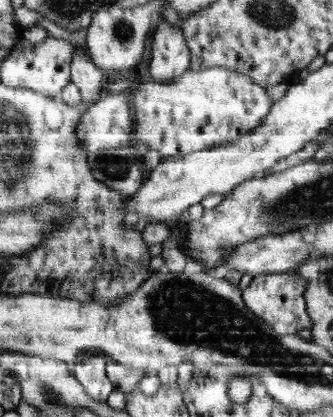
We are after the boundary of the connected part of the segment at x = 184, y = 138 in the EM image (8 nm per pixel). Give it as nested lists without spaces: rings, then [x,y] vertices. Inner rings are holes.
[[[206,68],[200,72],[186,70],[170,84],[158,84],[148,78],[142,84],[136,82],[136,88],[132,90],[136,92],[136,98],[132,96],[130,102],[132,112],[136,110],[134,140],[160,152],[162,160],[166,156],[226,146],[258,128],[272,108],[266,88],[254,84],[248,76],[226,68]]]

